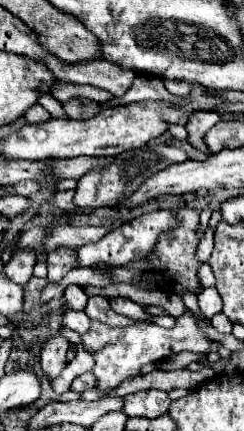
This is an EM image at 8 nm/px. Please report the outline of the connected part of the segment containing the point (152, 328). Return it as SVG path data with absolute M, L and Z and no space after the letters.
M186 313L176 319L174 329L164 329L156 323L146 323L146 321L134 321L128 327L110 327L102 321L92 319L88 333L82 335L82 345L94 355L94 361L96 361L92 369L96 377L94 389L104 393L104 391L116 389L128 377L142 375L140 369L148 363L156 363L160 359L166 359L168 355L182 353L182 351L196 351L196 353L208 351L210 341L198 331L194 317Z

